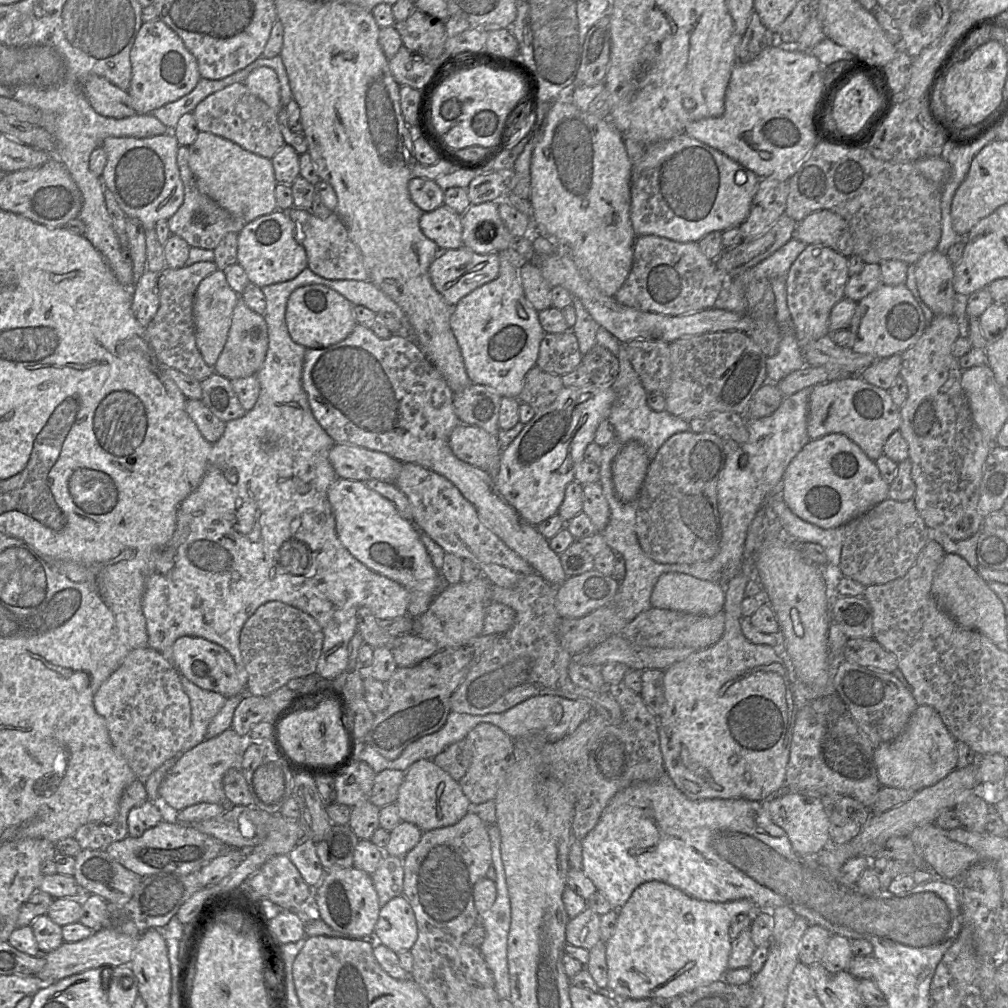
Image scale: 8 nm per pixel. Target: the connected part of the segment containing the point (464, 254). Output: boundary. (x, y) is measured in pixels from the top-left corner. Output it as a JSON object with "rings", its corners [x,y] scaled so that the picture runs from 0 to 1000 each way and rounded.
{"rings":[[[458,244],[454,247],[436,248],[426,266],[426,274],[433,289],[447,305],[472,286],[487,280],[495,272],[494,251],[474,252]]]}

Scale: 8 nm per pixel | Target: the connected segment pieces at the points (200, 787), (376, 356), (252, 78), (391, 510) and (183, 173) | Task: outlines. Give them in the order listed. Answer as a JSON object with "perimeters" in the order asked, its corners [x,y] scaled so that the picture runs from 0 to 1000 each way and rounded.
{"perimeters":[[[[230,722],[202,734],[179,750],[160,776],[158,790],[175,805],[200,796],[227,799],[221,783],[221,770],[228,762],[239,762],[245,735],[245,732],[237,730]]],[[[354,321],[350,329],[334,341],[321,346],[304,346],[300,383],[311,413],[332,440],[378,448],[398,459],[414,460],[438,471],[471,503],[476,517],[522,557],[530,567],[549,582],[556,581],[563,574],[556,553],[546,544],[545,537],[498,494],[492,486],[489,473],[483,467],[457,457],[448,448],[445,434],[457,420],[449,404],[450,390],[409,335],[397,330],[390,331],[386,336],[378,336],[369,326]]],[[[265,65],[253,67],[242,80],[246,89],[273,110],[278,110],[280,101],[274,71]]],[[[335,473],[325,485],[325,496],[332,512],[335,534],[343,545],[366,564],[398,579],[405,585],[407,589],[405,610],[412,614],[421,609],[438,584],[438,570],[431,563],[422,541],[408,519],[397,512],[387,496],[365,484],[358,477]]],[[[179,144],[176,150],[176,164],[182,182],[183,197],[179,206],[166,219],[166,222],[170,233],[180,235],[188,245],[212,248],[226,231],[237,231],[246,221],[243,221],[240,216],[230,213],[197,188],[187,160],[188,146]]]]}

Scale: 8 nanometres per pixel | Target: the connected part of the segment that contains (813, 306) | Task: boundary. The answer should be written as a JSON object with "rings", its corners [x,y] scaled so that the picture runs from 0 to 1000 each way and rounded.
{"rings":[[[802,242],[786,261],[779,273],[780,297],[785,326],[795,348],[797,344],[823,331],[822,313],[825,305],[837,296],[841,276],[841,255],[815,242]]]}

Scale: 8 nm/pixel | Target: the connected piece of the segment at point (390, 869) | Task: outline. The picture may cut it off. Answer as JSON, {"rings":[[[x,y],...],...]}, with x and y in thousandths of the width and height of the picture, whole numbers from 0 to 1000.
{"rings":[[[382,848],[369,867],[369,873],[378,900],[389,891],[400,888],[400,851]]]}

